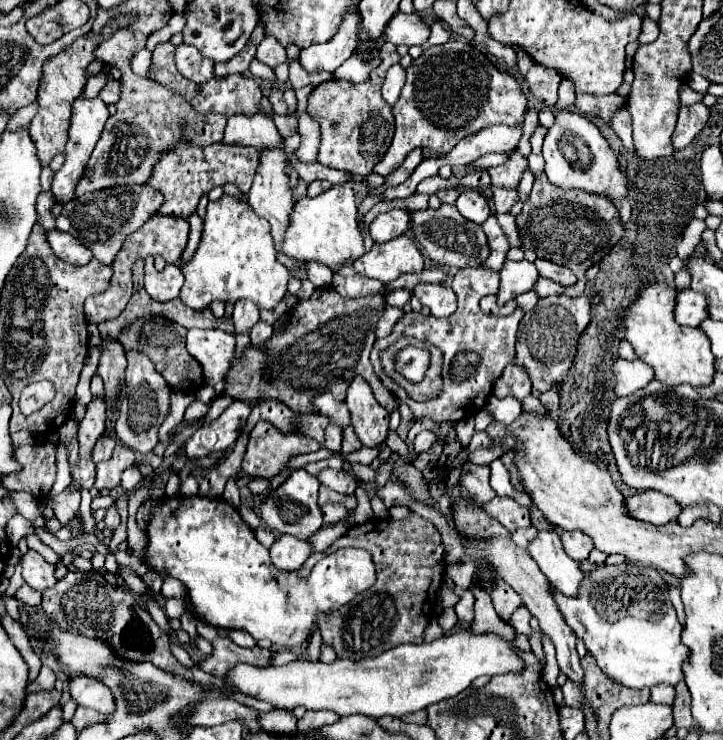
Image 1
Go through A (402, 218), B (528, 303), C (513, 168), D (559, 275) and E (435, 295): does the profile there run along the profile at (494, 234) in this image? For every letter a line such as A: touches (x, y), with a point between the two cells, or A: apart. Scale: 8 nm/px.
A: apart
B: apart
C: apart
D: apart
E: apart

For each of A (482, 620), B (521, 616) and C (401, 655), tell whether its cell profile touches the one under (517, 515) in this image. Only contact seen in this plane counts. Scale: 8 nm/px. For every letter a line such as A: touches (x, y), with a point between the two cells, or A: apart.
A: apart
B: apart
C: apart

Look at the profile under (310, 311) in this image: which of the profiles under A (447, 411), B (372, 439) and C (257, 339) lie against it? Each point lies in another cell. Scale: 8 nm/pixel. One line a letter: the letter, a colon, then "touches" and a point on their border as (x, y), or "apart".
A: touches (376, 375)
B: touches (371, 391)
C: touches (264, 343)

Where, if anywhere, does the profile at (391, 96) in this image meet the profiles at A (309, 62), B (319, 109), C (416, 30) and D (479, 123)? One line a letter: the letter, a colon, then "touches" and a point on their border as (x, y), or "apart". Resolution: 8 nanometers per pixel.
A: apart
B: touches (382, 83)
C: apart
D: touches (401, 88)

